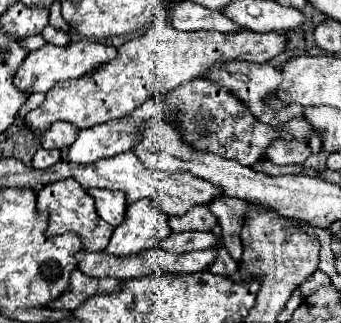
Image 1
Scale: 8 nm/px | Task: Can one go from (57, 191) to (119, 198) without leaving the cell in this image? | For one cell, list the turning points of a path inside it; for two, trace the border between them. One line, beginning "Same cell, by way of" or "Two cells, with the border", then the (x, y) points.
Two cells, with the border (87, 189), (88, 194), (94, 199), (94, 206), (98, 216), (104, 222), (114, 227)

